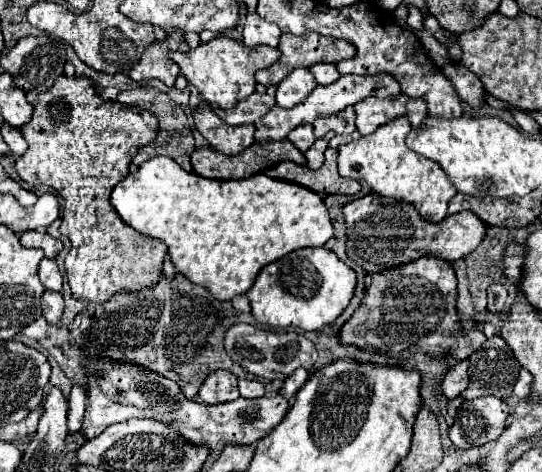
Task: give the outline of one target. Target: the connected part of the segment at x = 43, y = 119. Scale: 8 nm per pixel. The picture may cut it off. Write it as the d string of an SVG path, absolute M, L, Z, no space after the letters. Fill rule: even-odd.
M62 75L52 85L52 89L46 91L40 101L32 101L32 105L34 105L32 119L20 129L24 139L28 141L28 151L16 161L16 173L28 185L34 187L46 185L64 199L60 233L66 235L72 243L64 267L74 297L82 301L106 303L120 291L138 293L142 289L154 287L162 275L166 245L162 241L142 237L140 233L134 233L134 229L126 227L126 223L118 217L118 213L110 205L110 193L114 185L118 185L128 175L128 165L136 155L136 151L142 145L154 141L158 133L156 117L148 111L140 113L116 101L104 101L94 91L92 81L88 77Z

